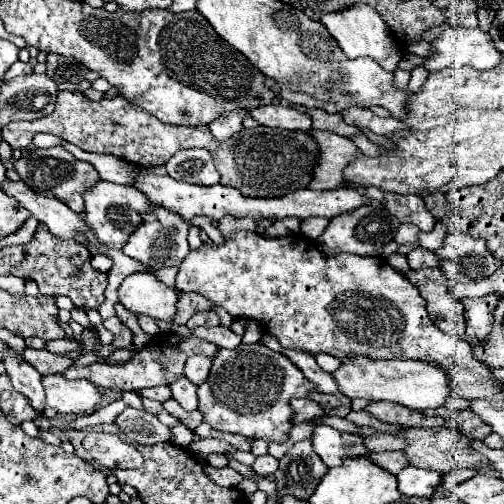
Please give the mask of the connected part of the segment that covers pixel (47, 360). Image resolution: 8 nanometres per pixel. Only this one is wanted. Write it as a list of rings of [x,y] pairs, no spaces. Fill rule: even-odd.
[[[26,348],[24,350],[24,360],[26,362],[30,362],[40,374],[56,374],[58,370],[64,370],[72,360],[68,360],[66,356],[62,356],[62,354],[53,354],[46,349],[32,349]]]

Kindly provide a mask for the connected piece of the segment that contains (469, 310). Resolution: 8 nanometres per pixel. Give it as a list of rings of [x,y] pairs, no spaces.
[[[496,294],[462,300],[464,308],[466,308],[466,338],[468,338],[468,342],[480,340],[480,336],[488,334],[488,328],[492,328],[494,323],[493,311],[496,300],[498,300]]]

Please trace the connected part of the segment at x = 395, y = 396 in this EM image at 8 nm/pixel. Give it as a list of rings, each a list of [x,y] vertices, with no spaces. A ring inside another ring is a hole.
[[[356,356],[338,368],[334,372],[334,378],[348,398],[388,400],[412,410],[440,408],[452,394],[448,370],[422,360],[368,360],[366,356]]]

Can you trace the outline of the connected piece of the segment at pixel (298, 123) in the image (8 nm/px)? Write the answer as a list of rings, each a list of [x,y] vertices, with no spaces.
[[[280,102],[260,106],[250,112],[254,120],[258,120],[262,126],[270,128],[286,128],[286,130],[308,130],[312,126],[312,118],[300,110],[286,108]]]

